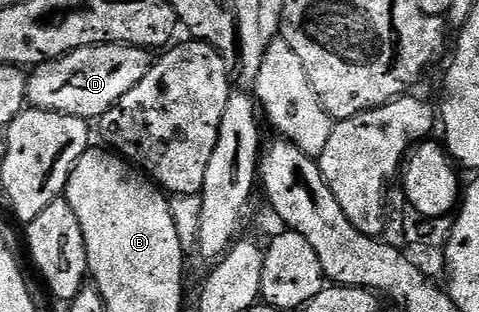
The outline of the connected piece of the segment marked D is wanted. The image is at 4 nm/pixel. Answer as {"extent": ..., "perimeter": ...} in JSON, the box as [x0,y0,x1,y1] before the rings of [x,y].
{"extent":[26,44,155,122],"perimeter":[[[93,44],[87,48],[78,48],[59,60],[49,60],[46,64],[37,65],[26,81],[26,99],[33,107],[80,116],[90,122],[93,121],[93,116],[94,119],[101,118],[108,109],[116,106],[116,102],[120,102],[120,98],[124,98],[124,94],[128,94],[132,86],[140,83],[144,74],[148,74],[154,61],[155,57],[147,49],[131,44]]]}

